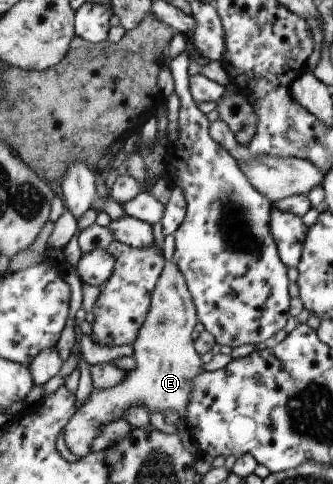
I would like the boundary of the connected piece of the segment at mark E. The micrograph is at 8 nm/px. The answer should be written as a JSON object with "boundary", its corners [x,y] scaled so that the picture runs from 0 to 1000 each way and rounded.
{"boundary":[[[523,533],[514,539],[495,539],[495,552],[471,583],[471,593],[459,603],[459,632],[450,638],[438,665],[426,671],[420,690],[402,707],[402,731],[411,752],[408,760],[384,769],[384,777],[354,798],[333,804],[276,806],[264,826],[231,847],[216,868],[195,880],[189,905],[201,926],[231,946],[249,948],[270,938],[276,930],[276,909],[303,893],[294,884],[318,872],[336,872],[369,864],[378,843],[402,835],[432,833],[444,853],[459,847],[483,851],[535,849],[544,855],[547,872],[559,880],[562,851],[580,818],[580,785],[607,769],[607,736],[592,725],[583,682],[595,674],[592,630],[580,618],[580,605],[571,603],[565,581],[535,550]]]}

